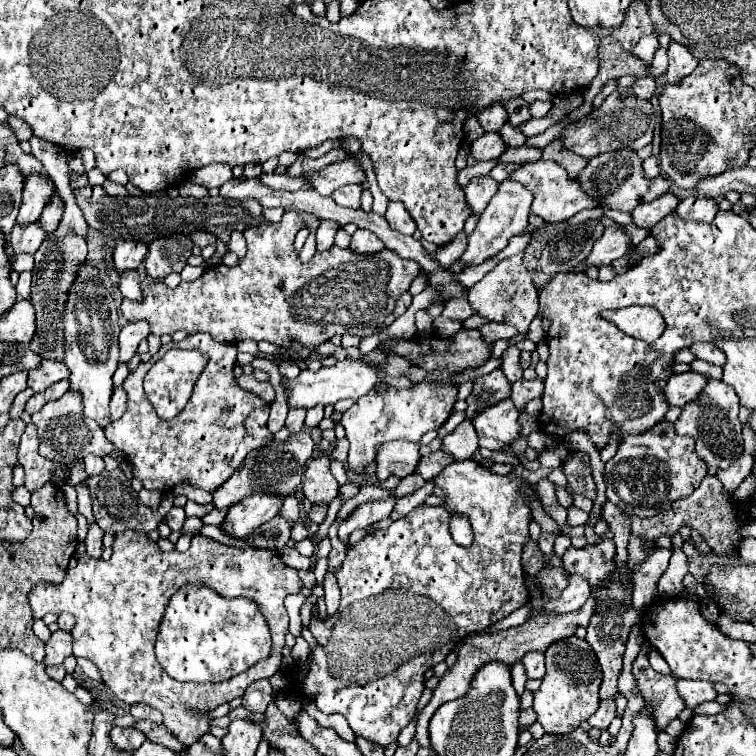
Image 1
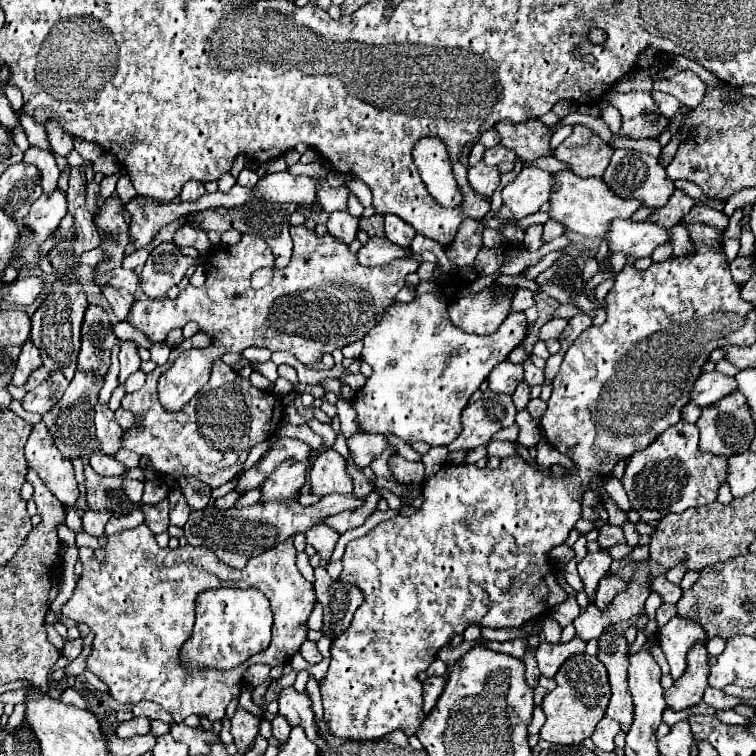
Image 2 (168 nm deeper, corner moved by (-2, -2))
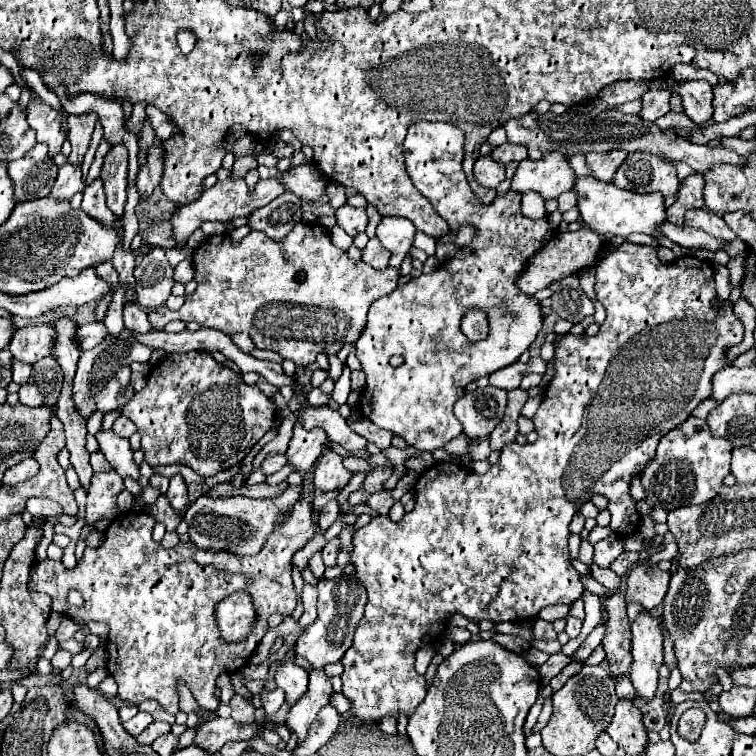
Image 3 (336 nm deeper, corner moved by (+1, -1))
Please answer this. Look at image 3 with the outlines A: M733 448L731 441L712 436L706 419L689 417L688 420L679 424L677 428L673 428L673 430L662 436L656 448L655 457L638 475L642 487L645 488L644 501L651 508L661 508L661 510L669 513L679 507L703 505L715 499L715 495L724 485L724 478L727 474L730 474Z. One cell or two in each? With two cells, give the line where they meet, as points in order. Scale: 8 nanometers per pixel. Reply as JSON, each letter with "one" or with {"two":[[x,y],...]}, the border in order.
{"A":"one"}

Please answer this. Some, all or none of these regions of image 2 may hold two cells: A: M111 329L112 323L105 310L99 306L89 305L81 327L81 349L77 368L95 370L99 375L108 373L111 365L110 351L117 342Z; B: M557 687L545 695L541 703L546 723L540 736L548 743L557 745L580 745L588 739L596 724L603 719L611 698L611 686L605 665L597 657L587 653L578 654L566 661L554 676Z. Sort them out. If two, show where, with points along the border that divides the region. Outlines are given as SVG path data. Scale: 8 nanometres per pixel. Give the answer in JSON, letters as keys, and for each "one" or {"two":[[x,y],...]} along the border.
{"A":"one","B":"one"}

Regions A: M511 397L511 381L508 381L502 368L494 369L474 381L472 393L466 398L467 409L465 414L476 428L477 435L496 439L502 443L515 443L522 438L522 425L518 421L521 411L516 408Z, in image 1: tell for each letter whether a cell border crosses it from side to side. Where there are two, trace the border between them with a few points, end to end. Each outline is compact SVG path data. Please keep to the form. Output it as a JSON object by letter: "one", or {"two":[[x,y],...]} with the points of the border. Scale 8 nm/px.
{"A":{"two":[[509,398],[504,398],[488,406],[470,419]]}}

